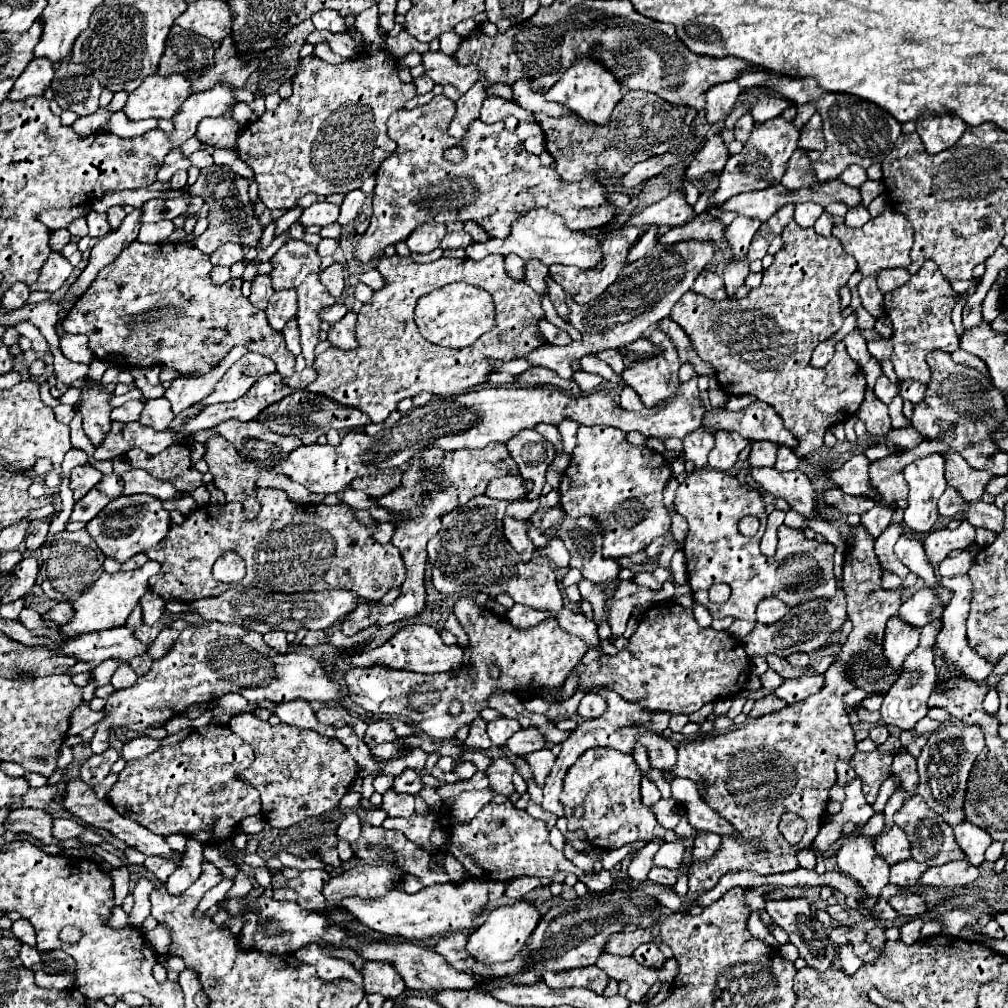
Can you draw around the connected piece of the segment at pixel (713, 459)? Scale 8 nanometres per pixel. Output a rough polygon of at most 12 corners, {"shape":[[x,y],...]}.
{"shape":[[717,431],[709,467],[729,471],[749,441],[735,431]]}

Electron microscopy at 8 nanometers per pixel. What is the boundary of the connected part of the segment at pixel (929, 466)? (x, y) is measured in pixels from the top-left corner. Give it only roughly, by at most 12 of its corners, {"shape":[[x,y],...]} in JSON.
{"shape":[[943,457],[903,469],[909,533],[929,533],[937,499],[947,489]]}

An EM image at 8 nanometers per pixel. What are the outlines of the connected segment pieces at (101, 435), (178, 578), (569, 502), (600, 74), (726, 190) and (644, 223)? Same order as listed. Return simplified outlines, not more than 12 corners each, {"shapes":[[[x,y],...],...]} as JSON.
{"shapes":[[[87,381],[83,429],[99,447],[111,429],[111,395]],[[257,489],[197,507],[145,555],[153,593],[191,603],[229,585],[345,589],[379,601],[405,581],[401,553],[345,503]],[[579,427],[559,487],[619,559],[669,533],[669,461]],[[591,57],[545,93],[593,125],[621,101],[619,81]],[[755,125],[727,161],[709,207],[777,185],[803,127]],[[683,193],[633,215],[625,227],[637,227],[639,239],[653,225],[677,227],[693,219]]]}

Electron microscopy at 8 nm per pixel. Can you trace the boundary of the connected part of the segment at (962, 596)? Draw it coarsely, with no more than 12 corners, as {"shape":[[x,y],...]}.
{"shape":[[941,579],[953,593],[941,617],[937,647],[963,677],[985,681],[995,663],[967,643],[973,583]]}

